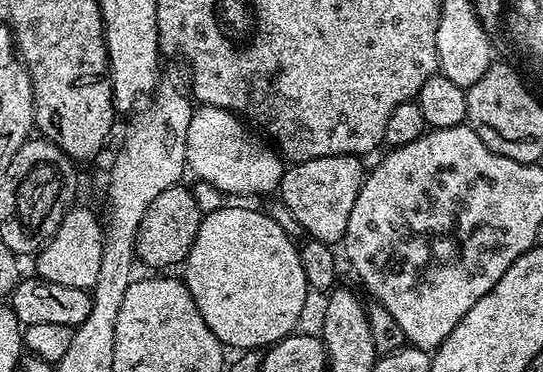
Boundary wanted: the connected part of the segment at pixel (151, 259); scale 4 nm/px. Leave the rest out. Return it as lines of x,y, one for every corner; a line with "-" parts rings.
179,184
172,188
164,188
152,204
144,212
144,220
140,220
138,235
134,237
134,252
139,263
151,266
151,271
162,272
165,266
185,263
188,252
196,240
196,232
203,220
202,209
196,204
193,189

